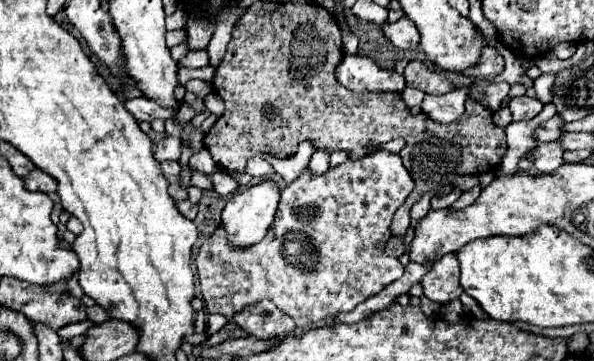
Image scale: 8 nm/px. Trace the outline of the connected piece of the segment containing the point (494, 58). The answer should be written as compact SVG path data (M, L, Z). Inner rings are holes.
M486 46L482 50L482 60L474 68L464 70L464 74L470 76L470 78L486 78L486 80L490 80L490 78L498 76L502 70L504 70L504 58L498 54L496 48Z

